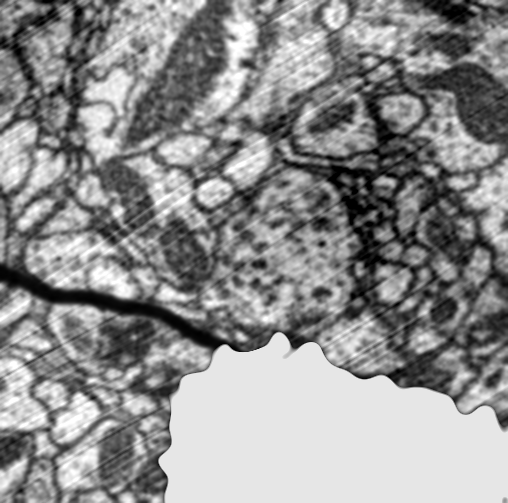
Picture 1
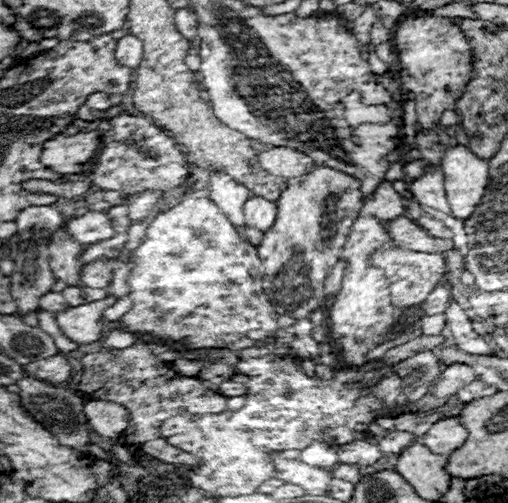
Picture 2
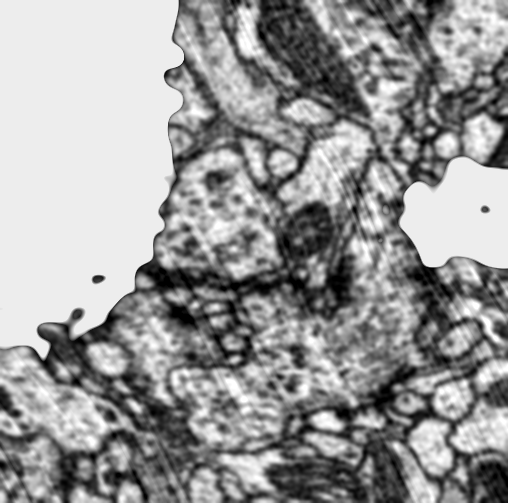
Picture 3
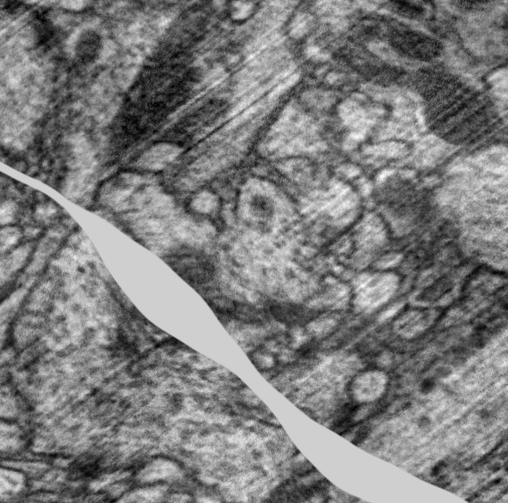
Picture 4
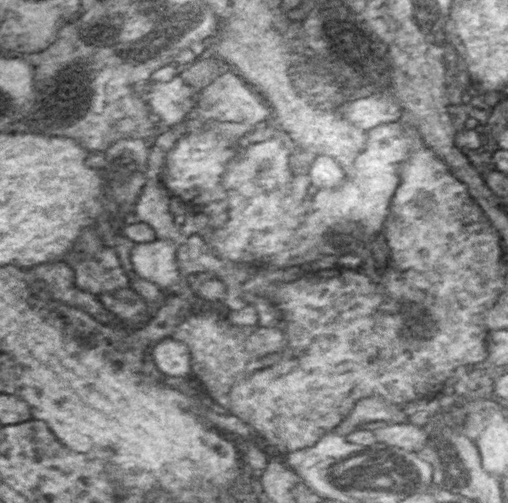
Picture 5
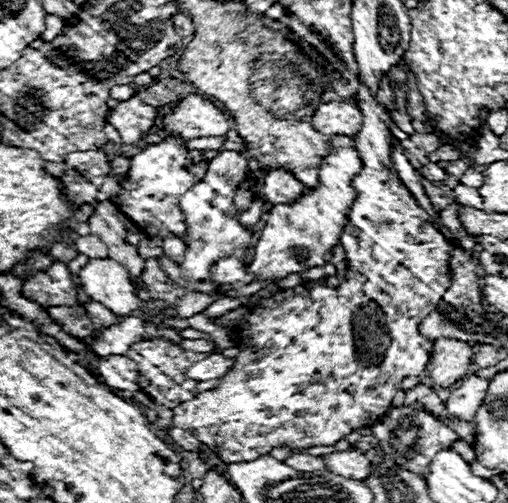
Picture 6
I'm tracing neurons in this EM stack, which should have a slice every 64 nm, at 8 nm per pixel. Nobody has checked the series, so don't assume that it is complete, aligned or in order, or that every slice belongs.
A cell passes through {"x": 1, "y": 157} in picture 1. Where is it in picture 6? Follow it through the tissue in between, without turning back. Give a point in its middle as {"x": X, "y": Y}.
{"x": 503, "y": 189}

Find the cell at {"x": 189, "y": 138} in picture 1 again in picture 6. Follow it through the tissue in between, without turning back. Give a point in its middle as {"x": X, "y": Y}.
{"x": 345, "y": 119}

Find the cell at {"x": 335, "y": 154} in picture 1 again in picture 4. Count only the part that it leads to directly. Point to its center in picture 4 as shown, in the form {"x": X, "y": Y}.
{"x": 295, "y": 132}

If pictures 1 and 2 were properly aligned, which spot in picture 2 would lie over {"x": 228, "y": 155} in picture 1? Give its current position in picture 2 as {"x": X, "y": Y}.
{"x": 242, "y": 175}

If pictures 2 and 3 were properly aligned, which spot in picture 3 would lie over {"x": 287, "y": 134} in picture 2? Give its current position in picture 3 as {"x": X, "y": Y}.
{"x": 303, "y": 83}

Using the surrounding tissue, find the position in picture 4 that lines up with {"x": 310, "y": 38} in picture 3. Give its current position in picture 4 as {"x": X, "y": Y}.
{"x": 144, "y": 86}

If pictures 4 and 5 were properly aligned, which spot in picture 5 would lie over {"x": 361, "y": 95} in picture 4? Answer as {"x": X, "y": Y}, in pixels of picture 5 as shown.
{"x": 156, "y": 72}

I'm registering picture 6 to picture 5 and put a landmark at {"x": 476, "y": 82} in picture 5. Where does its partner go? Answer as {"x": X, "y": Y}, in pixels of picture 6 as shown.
{"x": 435, "y": 117}

